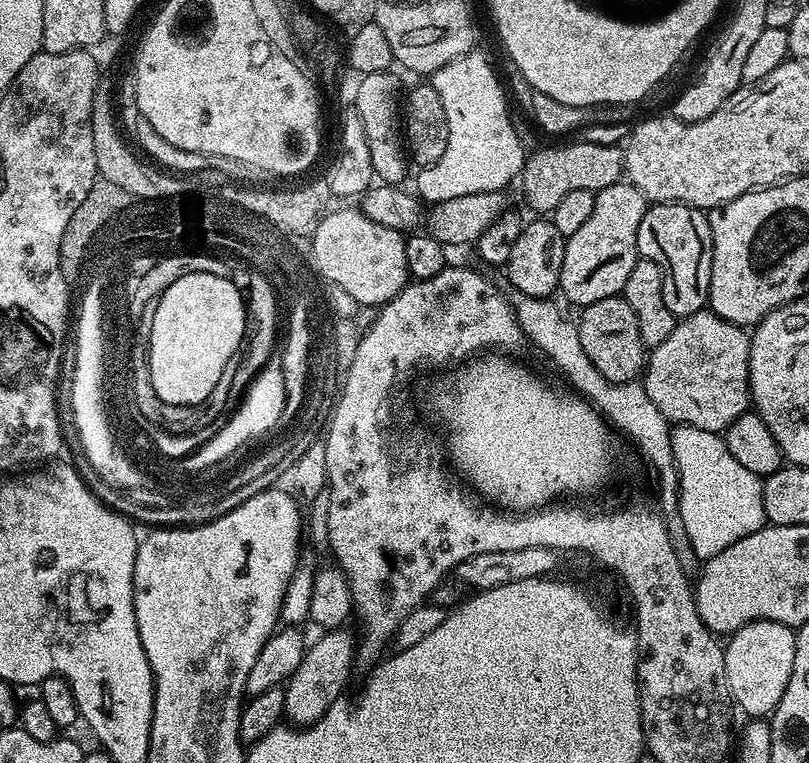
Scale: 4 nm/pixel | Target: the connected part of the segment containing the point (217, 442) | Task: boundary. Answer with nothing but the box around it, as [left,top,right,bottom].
[183,350,286,474]

